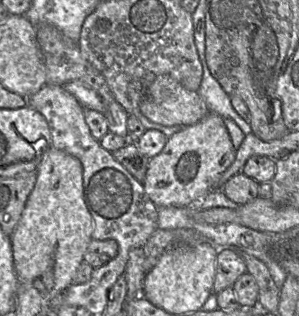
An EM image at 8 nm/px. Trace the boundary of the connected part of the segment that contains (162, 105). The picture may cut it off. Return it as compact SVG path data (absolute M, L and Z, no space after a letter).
M167 74L155 78L139 109L150 121L164 126L192 125L210 112L197 91L185 88Z

